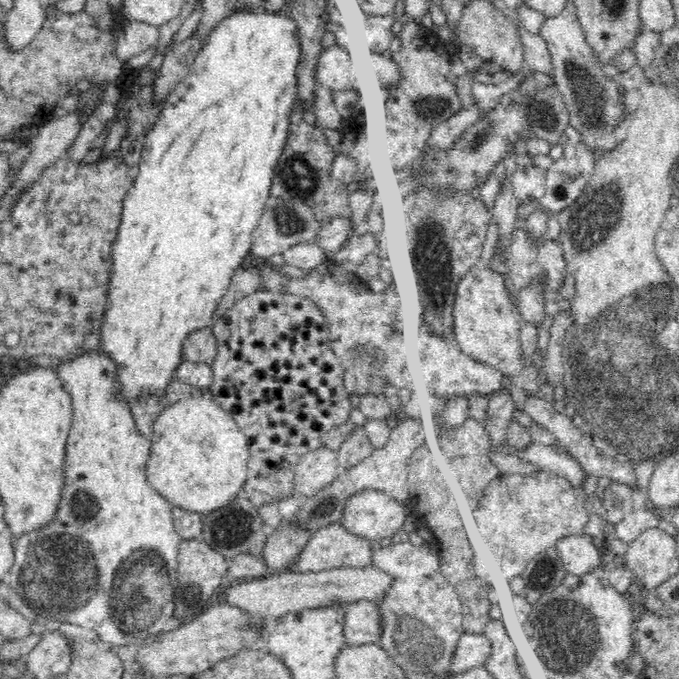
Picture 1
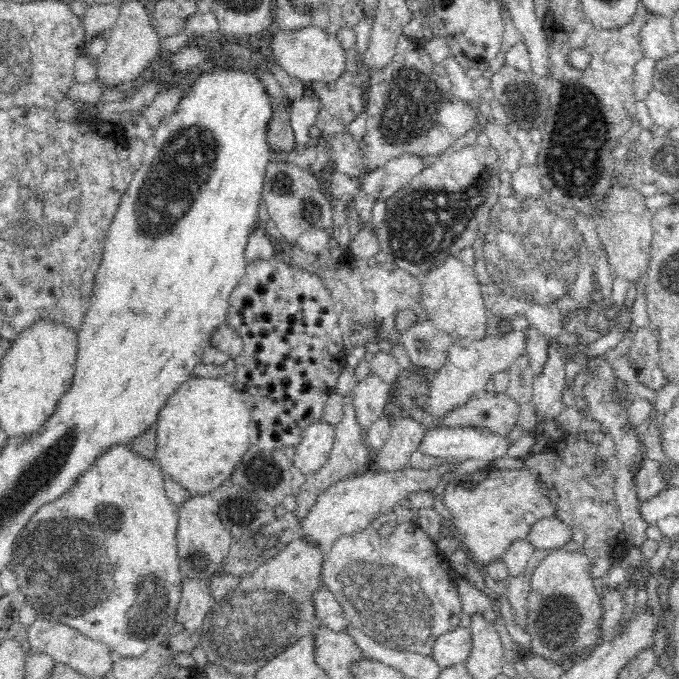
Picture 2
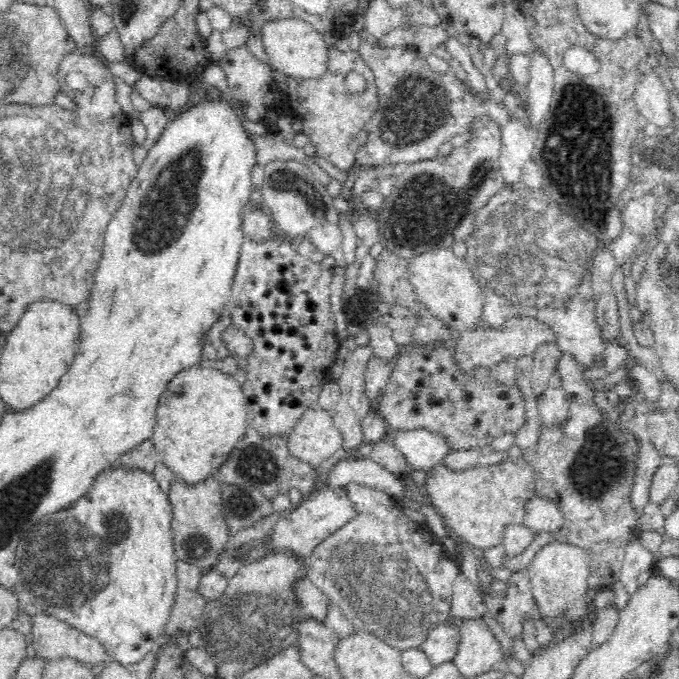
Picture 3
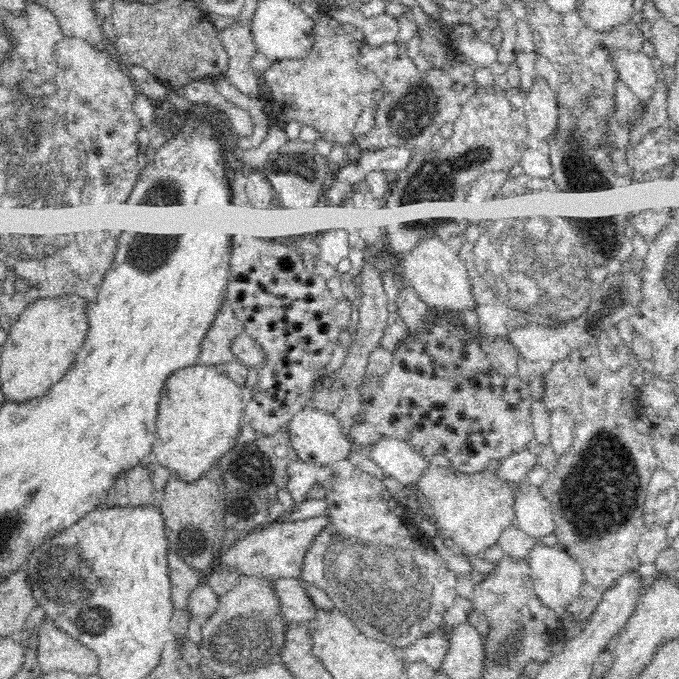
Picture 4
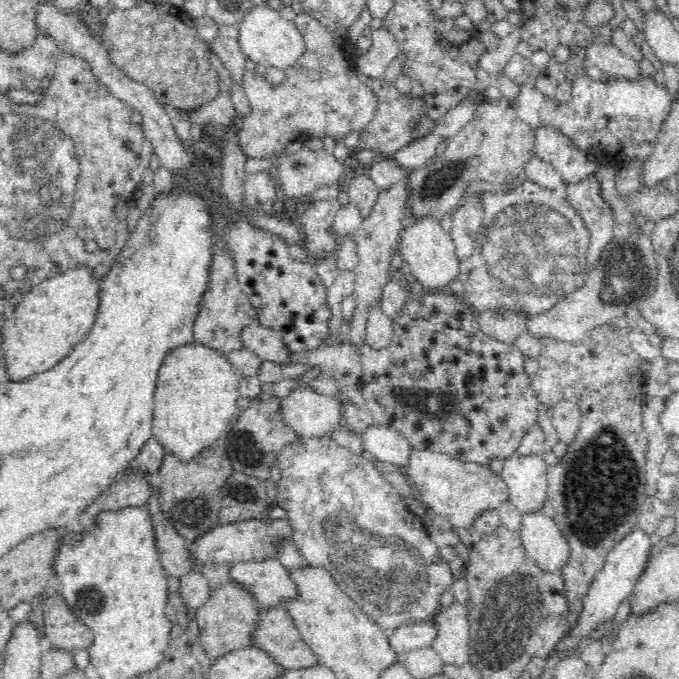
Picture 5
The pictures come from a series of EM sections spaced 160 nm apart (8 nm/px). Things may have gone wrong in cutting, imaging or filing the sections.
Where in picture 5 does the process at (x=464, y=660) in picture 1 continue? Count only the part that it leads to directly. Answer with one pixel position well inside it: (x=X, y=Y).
(x=403, y=639)

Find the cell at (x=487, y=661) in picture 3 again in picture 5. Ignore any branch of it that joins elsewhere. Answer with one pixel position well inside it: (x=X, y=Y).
(x=451, y=639)

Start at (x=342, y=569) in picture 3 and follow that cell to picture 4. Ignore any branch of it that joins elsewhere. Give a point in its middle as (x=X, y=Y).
(x=369, y=557)

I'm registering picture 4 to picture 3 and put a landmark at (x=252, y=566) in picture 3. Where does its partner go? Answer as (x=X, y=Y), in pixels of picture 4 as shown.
(x=253, y=577)

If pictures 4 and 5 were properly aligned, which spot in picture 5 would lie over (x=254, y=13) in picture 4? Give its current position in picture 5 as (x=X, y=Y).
(x=255, y=27)

